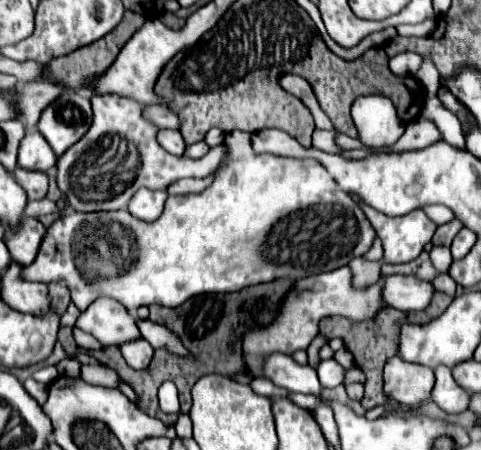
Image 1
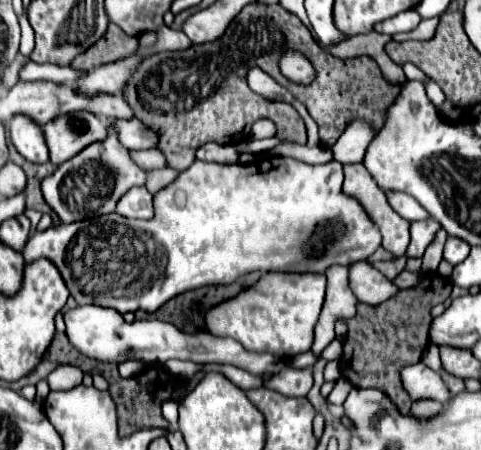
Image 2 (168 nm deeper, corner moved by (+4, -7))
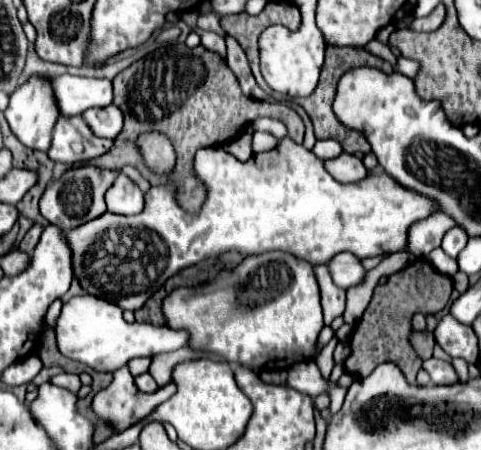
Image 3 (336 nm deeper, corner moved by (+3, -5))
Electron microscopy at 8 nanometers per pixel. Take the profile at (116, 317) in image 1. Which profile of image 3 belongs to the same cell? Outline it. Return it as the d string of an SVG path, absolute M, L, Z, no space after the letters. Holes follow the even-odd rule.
M89 294L73 296L69 302L63 304L55 332L63 356L87 364L99 372L115 372L117 368L125 366L131 358L175 352L179 348L189 346L189 332L173 330L171 326L155 326L147 322L129 324L125 322L123 310L117 304L93 298Z

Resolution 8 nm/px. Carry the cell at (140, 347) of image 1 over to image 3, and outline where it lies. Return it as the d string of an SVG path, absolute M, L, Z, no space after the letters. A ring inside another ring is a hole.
M123 366L115 372L113 382L105 390L97 392L93 398L93 410L111 420L117 432L121 432L127 426L133 426L133 422L139 422L139 418L145 418L145 414L153 412L155 406L169 400L175 392L177 384L171 382L153 394L145 394L135 386L129 368Z

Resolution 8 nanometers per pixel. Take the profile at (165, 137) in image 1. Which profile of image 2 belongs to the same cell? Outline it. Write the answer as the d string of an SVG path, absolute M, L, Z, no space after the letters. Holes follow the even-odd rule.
M138 118L114 120L112 126L116 128L116 136L120 144L124 144L128 150L148 150L148 148L156 148L158 144L156 134L148 130Z

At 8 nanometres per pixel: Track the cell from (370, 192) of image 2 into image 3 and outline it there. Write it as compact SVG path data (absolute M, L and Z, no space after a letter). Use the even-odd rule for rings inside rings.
M341 154L339 158L325 160L325 166L337 182L345 182L345 184L361 182L367 176L367 168L363 166L361 158L353 154Z

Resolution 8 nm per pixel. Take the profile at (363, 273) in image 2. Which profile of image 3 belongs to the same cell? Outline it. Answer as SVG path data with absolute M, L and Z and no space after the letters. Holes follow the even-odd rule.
M341 252L333 258L333 262L327 264L331 274L333 274L333 282L337 282L337 286L341 288L353 288L361 282L365 282L367 270L361 266L361 260L355 258L349 252Z

